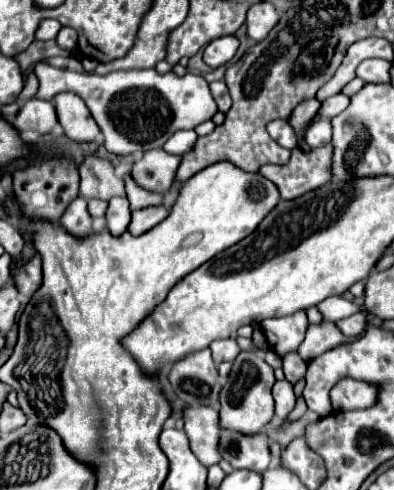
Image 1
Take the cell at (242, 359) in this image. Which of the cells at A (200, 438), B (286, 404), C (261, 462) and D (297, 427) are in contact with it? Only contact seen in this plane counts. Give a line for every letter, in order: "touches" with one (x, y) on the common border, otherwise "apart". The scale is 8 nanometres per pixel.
A: touches (218, 416)
B: touches (273, 398)
C: touches (240, 431)
D: touches (268, 422)

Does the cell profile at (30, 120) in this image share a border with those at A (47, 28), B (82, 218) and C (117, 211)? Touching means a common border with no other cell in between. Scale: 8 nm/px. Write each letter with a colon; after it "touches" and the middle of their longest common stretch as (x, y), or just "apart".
A: apart
B: apart
C: apart

